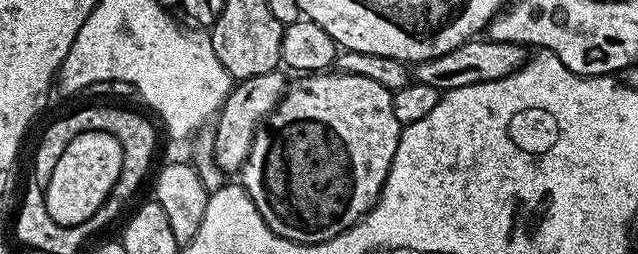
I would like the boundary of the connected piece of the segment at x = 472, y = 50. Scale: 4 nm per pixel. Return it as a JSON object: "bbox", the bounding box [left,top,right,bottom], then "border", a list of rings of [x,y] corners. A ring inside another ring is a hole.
{"bbox":[411,36,530,92],"border":[[[477,36],[442,56],[434,56],[425,62],[415,63],[411,71],[415,81],[430,84],[430,88],[438,88],[443,92],[454,88],[466,88],[470,84],[502,80],[521,70],[529,61],[530,50],[527,46],[513,42],[494,42],[487,36]]]}

